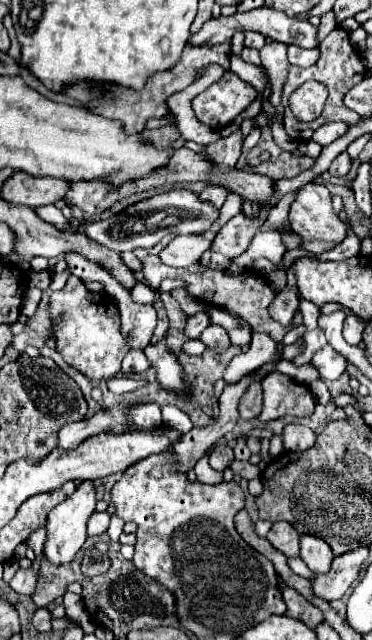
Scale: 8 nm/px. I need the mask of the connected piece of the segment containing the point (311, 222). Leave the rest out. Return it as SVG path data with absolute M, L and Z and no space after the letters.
M308 183L298 189L290 209L290 225L304 239L342 243L348 235L348 223L336 215L330 191L320 183Z

